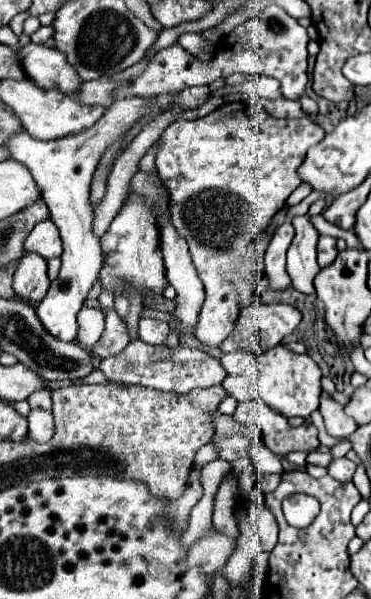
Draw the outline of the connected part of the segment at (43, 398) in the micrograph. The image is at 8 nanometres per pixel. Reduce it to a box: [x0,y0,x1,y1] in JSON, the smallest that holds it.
[28,390,52,410]

